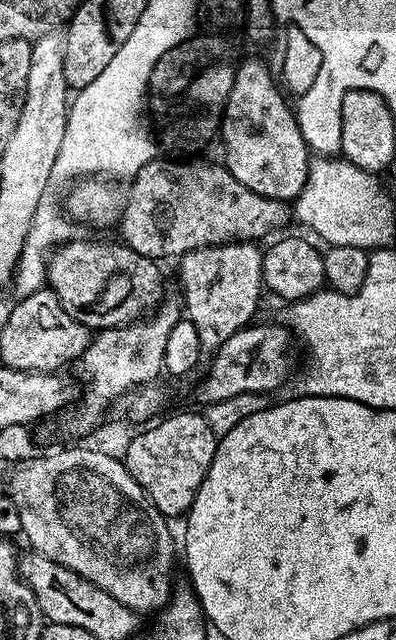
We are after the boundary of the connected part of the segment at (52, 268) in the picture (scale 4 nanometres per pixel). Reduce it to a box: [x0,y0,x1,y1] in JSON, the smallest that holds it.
[46,242,166,332]

